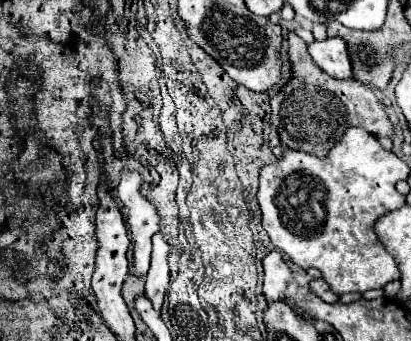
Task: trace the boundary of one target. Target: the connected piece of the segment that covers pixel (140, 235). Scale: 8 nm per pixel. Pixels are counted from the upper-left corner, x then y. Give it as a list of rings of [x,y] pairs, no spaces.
[[[121,171],[121,183],[117,195],[125,205],[125,221],[131,231],[133,241],[133,273],[135,277],[145,277],[149,271],[151,237],[159,231],[159,217],[155,207],[139,193],[141,177],[135,171]]]

